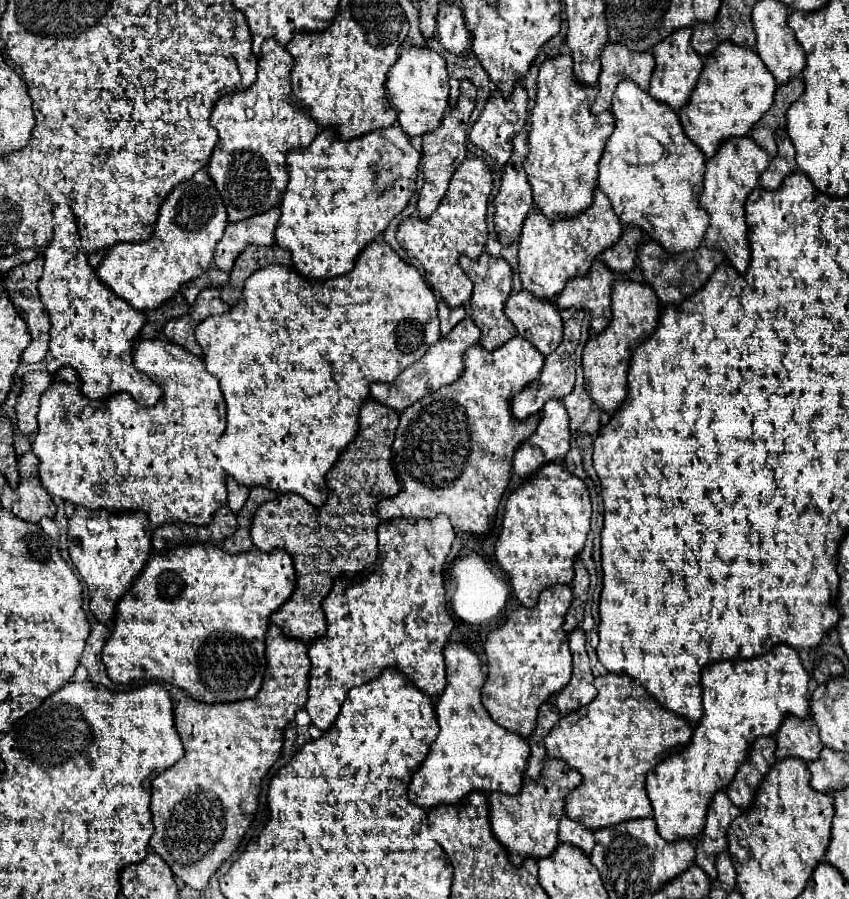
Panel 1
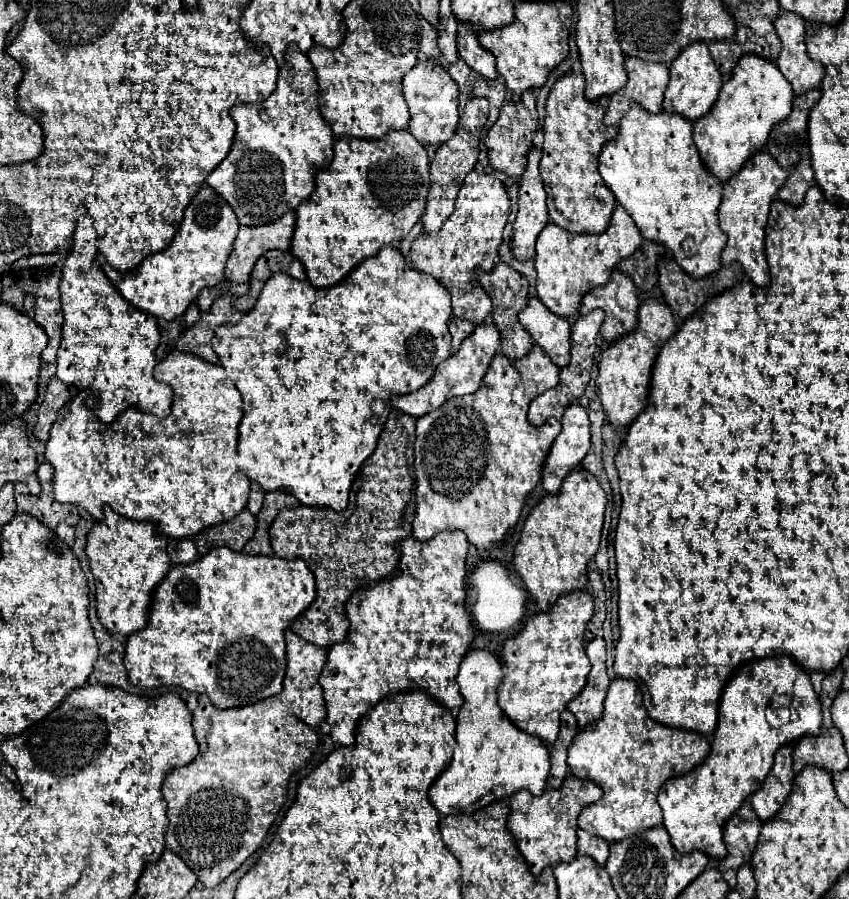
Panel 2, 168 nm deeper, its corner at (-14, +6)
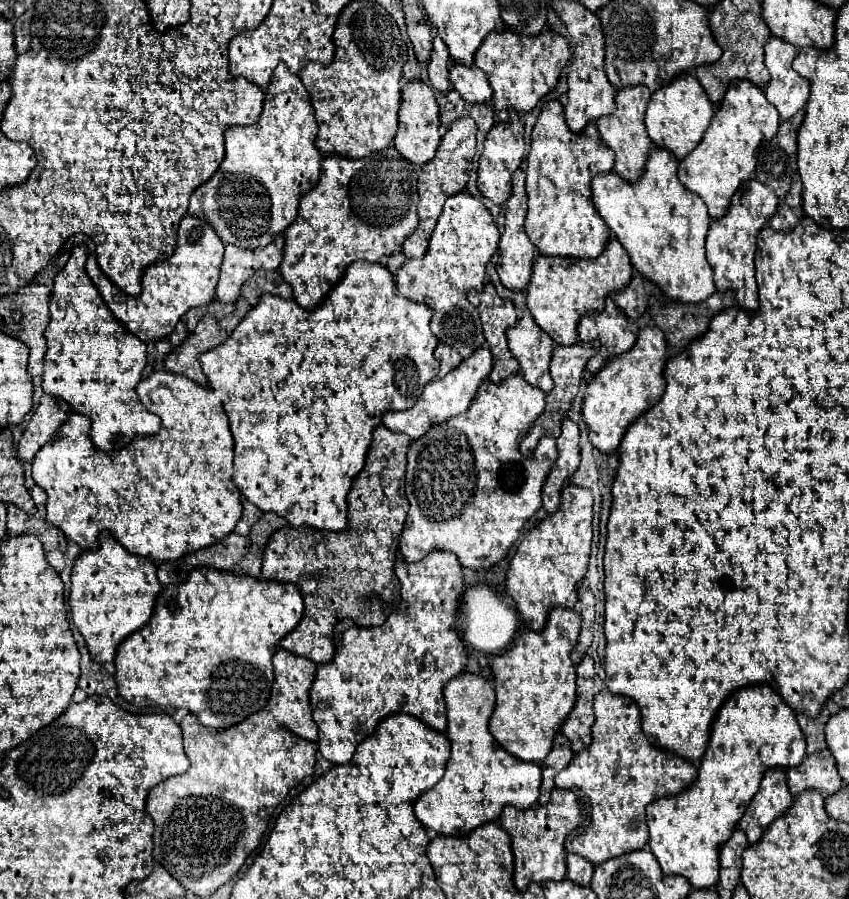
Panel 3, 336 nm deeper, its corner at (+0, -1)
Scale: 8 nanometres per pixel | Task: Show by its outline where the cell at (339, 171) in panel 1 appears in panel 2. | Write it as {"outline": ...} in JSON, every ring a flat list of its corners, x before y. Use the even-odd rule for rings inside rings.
{"outline":[[395,130,383,140,339,138,333,144,335,158,329,168,319,170,315,178,315,192,297,210,297,224,291,242,291,252,297,256,307,272,307,280,315,288,329,288,339,284,359,262,375,256,383,246,401,240,421,218,427,200,419,194,409,194,409,188,425,188,429,184,429,158,425,148,411,136,409,130]]}

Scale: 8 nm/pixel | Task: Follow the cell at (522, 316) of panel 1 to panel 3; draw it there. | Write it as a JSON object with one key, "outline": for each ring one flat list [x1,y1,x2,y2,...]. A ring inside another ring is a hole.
{"outline":[[525,313,515,325,507,329,507,343,509,351,519,361,521,375,531,385,549,393,553,387,549,375,553,339,535,323,531,313]]}

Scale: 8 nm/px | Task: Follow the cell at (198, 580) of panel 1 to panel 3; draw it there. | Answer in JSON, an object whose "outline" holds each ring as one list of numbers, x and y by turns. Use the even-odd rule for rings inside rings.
{"outline":[[197,567,189,573,187,581,177,583,177,585,167,585,161,589,161,593,157,595,155,601,155,609,153,615,149,619,149,623,145,627,141,627,139,631,131,633,117,649,117,657,115,657,115,681,119,687,119,693,123,699,127,699,133,705,139,707,171,707,171,709,189,709,203,725,207,727,215,727,215,729,225,729,231,727,243,719,247,719,249,715,257,713,259,709,265,707,267,699,269,699,269,691,273,685,273,665,271,665,271,657,279,645,279,641,293,631,293,627,301,621,303,617,303,597,297,589,297,585,293,583,279,583,279,581,267,581,267,579,255,579,249,575,239,575,233,571,221,571,221,569,213,569,213,567]]}

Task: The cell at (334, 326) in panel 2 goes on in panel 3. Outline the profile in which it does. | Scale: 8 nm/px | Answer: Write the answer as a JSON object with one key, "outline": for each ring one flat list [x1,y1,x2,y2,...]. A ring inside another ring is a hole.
{"outline":[[369,261,351,263,347,267,343,279,337,283,337,287,331,289,331,293,323,299,321,305,317,305,309,311,305,311,293,299,291,301,281,299,281,297,271,295,271,293,261,295,257,305,233,329,229,339,225,339,215,349,199,355,199,363,203,367,203,373,209,379,209,387,221,397,225,413,229,417,229,427,231,427,231,433,235,439,233,483,243,493,243,497,249,499,253,505,257,505,261,511,273,511,277,515,285,517,293,527,311,525,315,529,343,531,347,527,347,493,349,493,353,477,363,469,373,429,381,423,381,417,385,411,405,411,405,409,413,407,413,403,421,395,421,389,439,373,439,361,433,355,439,341,429,329,431,317,433,317,433,311,425,303,405,299,397,291,393,275,389,273,389,269,385,265,369,263]]}

